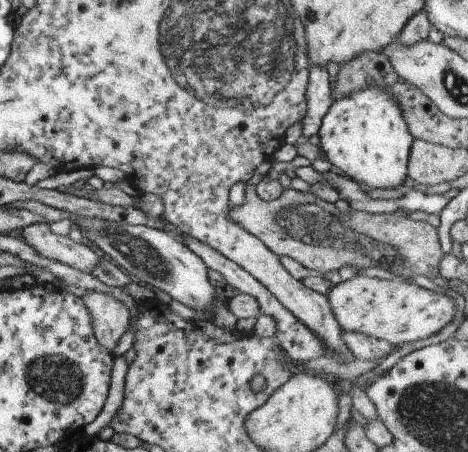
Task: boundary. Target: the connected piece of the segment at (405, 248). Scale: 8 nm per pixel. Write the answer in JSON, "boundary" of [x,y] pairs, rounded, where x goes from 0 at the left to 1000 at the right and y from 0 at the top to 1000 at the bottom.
{"boundary":[[[528,403],[524,416],[524,447],[515,456],[496,454],[489,460],[489,482],[506,491],[519,509],[547,522],[579,558],[594,569],[611,566],[641,580],[665,602],[694,606],[724,600],[735,588],[754,588],[769,595],[816,593],[842,606],[842,615],[857,615],[878,626],[891,608],[904,608],[929,622],[938,611],[938,580],[947,558],[934,522],[936,504],[910,489],[885,489],[880,478],[853,478],[850,473],[793,473],[746,462],[746,469],[726,469],[716,451],[694,447],[669,427],[607,418],[605,429],[579,447],[558,442],[547,425],[547,412]]]}

